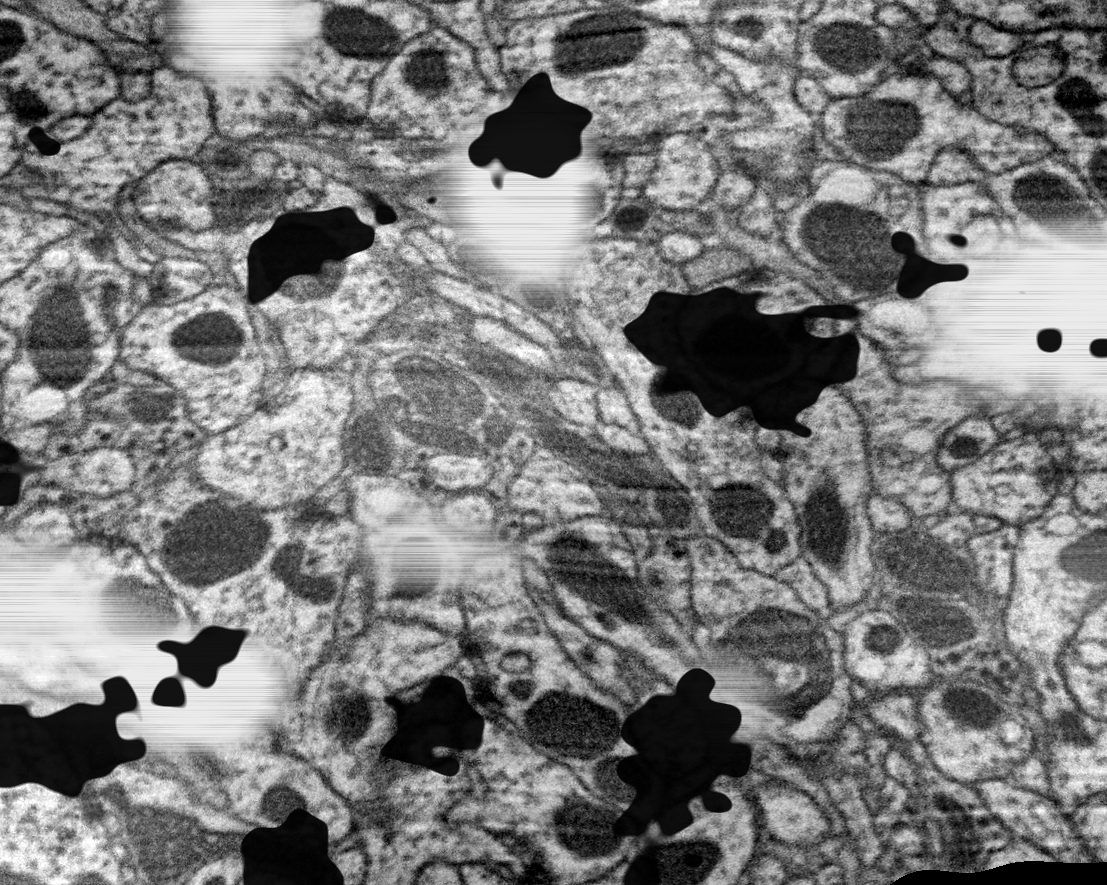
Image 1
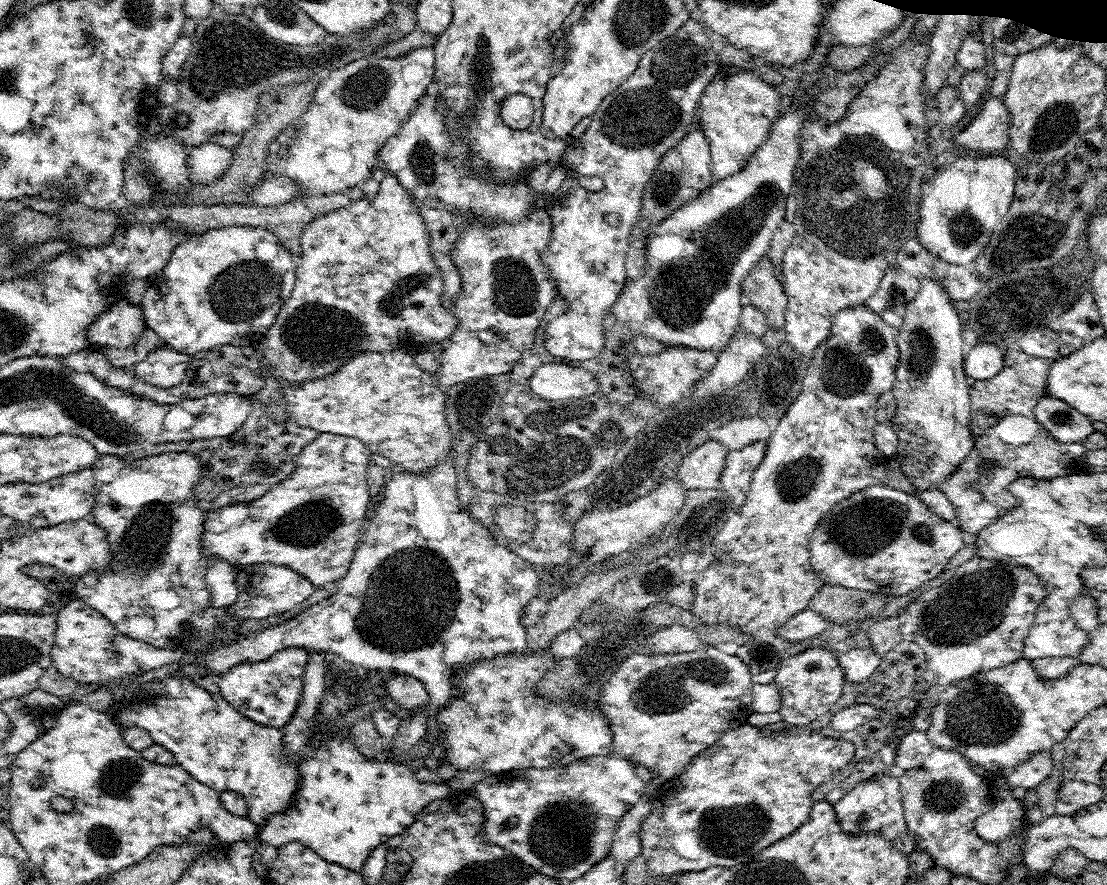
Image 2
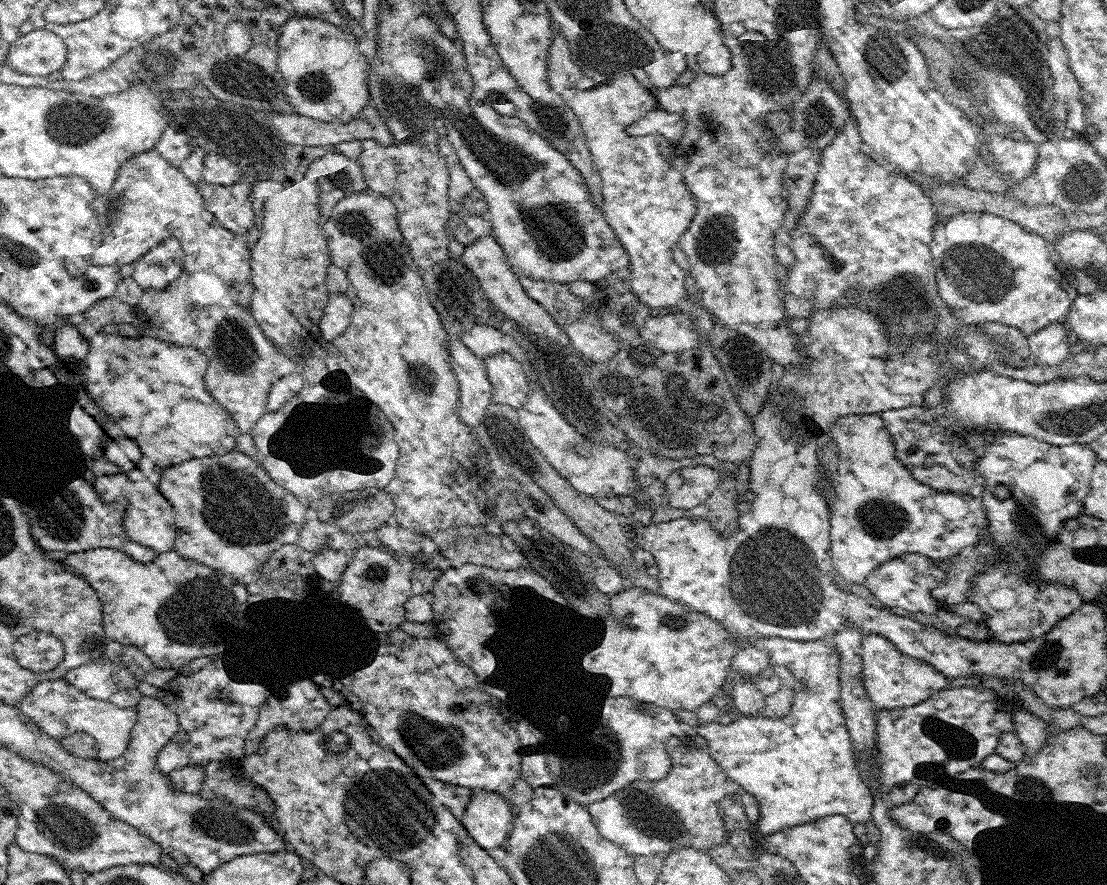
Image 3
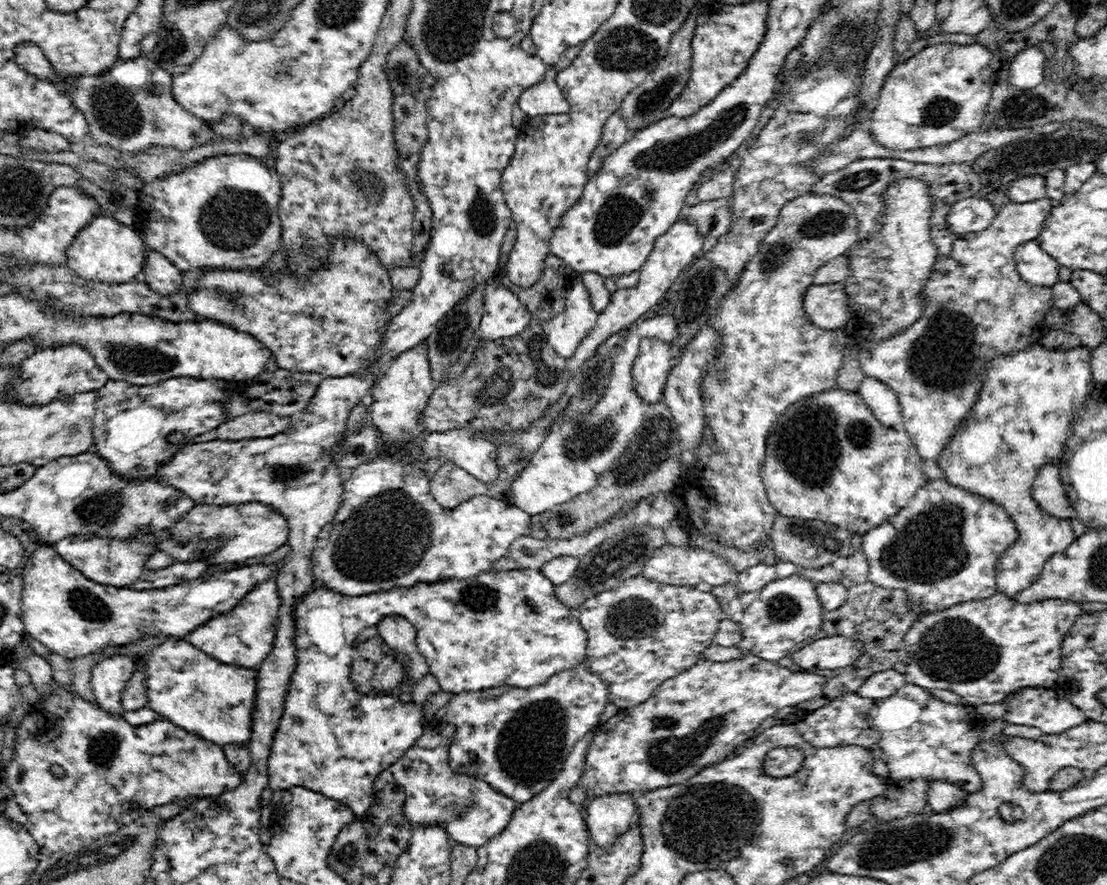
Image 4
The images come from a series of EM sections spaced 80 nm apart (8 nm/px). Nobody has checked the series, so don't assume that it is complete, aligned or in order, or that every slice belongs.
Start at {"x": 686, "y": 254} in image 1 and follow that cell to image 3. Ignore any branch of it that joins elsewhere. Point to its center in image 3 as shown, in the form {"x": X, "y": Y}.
{"x": 398, "y": 539}

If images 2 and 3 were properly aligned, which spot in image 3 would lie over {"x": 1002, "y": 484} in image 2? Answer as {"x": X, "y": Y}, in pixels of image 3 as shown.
{"x": 221, "y": 359}

